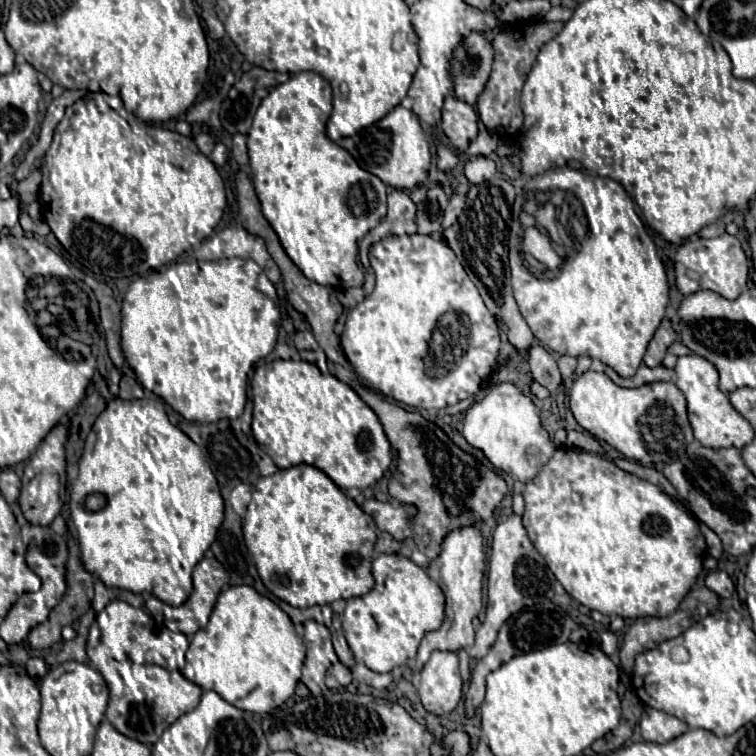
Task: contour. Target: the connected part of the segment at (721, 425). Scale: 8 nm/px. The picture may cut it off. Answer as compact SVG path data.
M686 355L680 357L676 367L676 387L684 393L686 403L688 403L688 419L694 431L694 437L704 445L712 449L722 449L722 447L736 447L742 449L754 439L752 425L730 405L730 399L726 393L718 389L718 371L708 363L704 357L698 355Z

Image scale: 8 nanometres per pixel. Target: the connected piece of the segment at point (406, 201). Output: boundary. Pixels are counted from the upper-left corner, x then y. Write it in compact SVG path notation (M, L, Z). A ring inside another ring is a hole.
M394 189L388 195L388 215L384 221L372 229L360 243L360 253L370 249L374 241L380 241L388 235L414 235L416 233L416 205L408 197L406 191Z

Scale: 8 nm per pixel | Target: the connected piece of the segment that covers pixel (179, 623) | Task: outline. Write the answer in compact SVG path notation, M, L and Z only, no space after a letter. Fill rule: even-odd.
M202 559L196 567L194 567L194 573L192 573L192 579L194 579L194 591L190 593L188 601L182 603L180 606L170 606L162 601L158 601L156 597L150 597L146 601L146 607L152 615L156 617L164 617L166 623L164 626L173 632L181 632L186 637L192 637L200 627L204 627L208 623L208 617L212 613L212 607L216 603L216 597L220 593L220 589L226 585L228 581L228 571L216 561L216 559Z

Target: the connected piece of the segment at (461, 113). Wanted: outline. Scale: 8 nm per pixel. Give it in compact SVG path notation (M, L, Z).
M454 95L446 97L440 129L448 135L452 147L464 151L466 149L466 127L468 127L468 143L478 135L478 113L472 105L456 99Z

